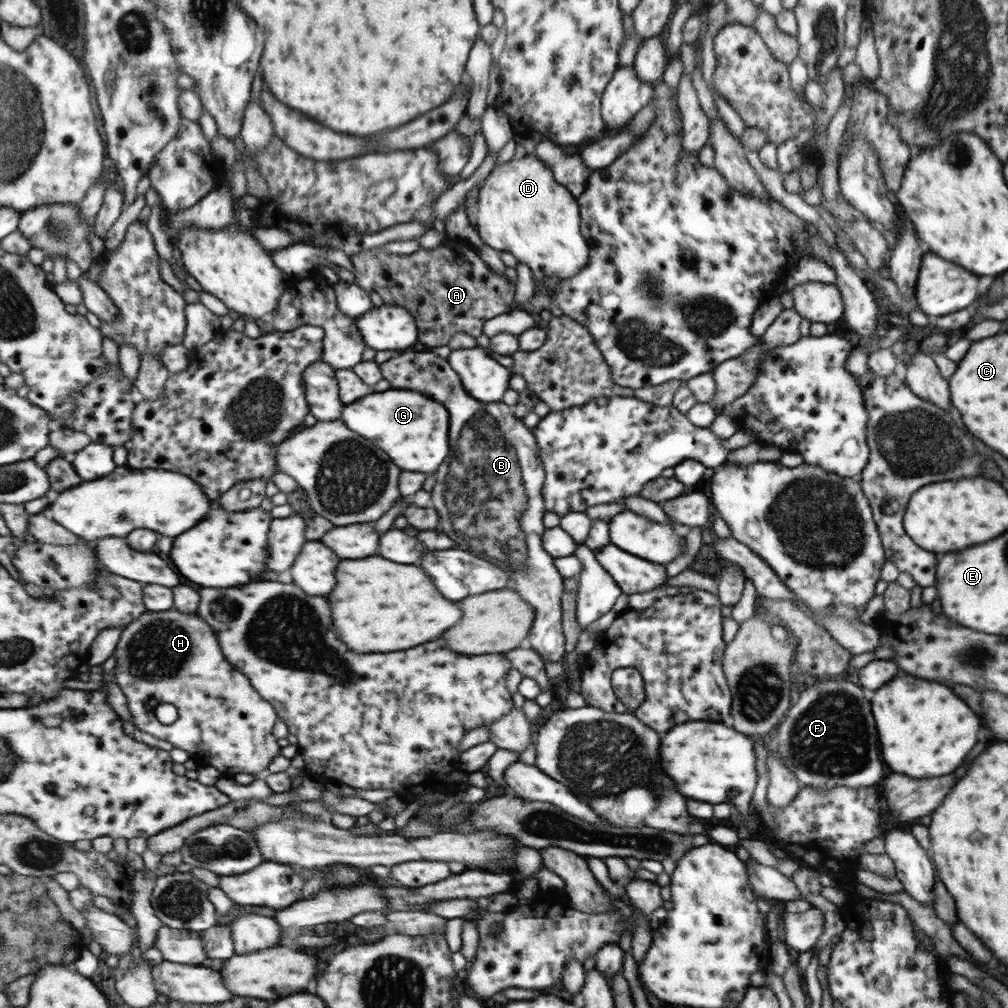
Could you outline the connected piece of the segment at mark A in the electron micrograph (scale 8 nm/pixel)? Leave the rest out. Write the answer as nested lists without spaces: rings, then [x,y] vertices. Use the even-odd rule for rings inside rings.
[[[381,247],[367,249],[351,256],[357,285],[366,292],[377,292],[383,298],[384,305],[396,305],[409,309],[416,317],[421,334],[418,340],[426,346],[446,346],[456,332],[466,332],[470,336],[478,337],[483,334],[485,322],[498,314],[509,313],[514,304],[514,282],[506,276],[498,276],[496,272],[488,270],[484,264],[482,268],[474,268],[470,262],[460,258],[456,252],[447,247],[435,249],[420,249],[416,254],[386,254]]]

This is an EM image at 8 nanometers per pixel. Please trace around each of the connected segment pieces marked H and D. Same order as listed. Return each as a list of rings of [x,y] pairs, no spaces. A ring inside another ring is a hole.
[[[178,610],[148,612],[124,629],[115,655],[118,657],[117,682],[128,698],[129,708],[139,730],[171,742],[191,754],[206,756],[223,774],[255,774],[265,776],[271,764],[282,754],[274,726],[280,720],[277,707],[266,700],[252,680],[237,669],[225,655],[220,637],[198,614],[182,614]],[[175,704],[180,709],[176,724],[164,724],[156,718],[156,706]]]
[[[518,155],[499,164],[480,184],[476,229],[494,250],[511,252],[528,265],[536,282],[547,276],[572,279],[589,264],[589,243],[581,232],[580,201],[552,176],[545,162],[531,155]]]

